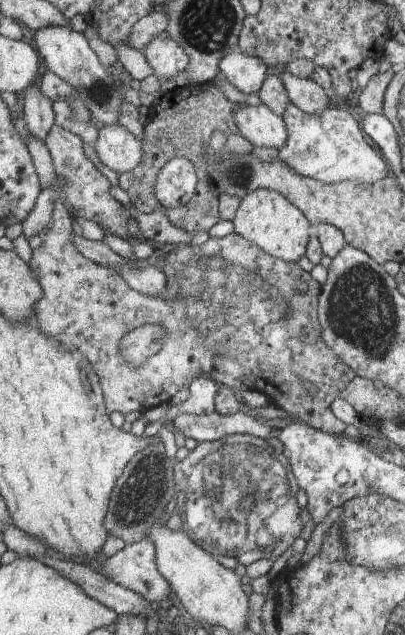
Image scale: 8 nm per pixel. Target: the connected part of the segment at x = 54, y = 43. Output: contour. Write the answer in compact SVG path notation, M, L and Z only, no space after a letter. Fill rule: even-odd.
M49 26L37 31L34 41L46 67L74 85L91 115L105 126L119 123L120 107L127 98L120 92L110 69L103 67L84 33L73 31L69 26ZM76 87L82 87L86 94L80 95Z

